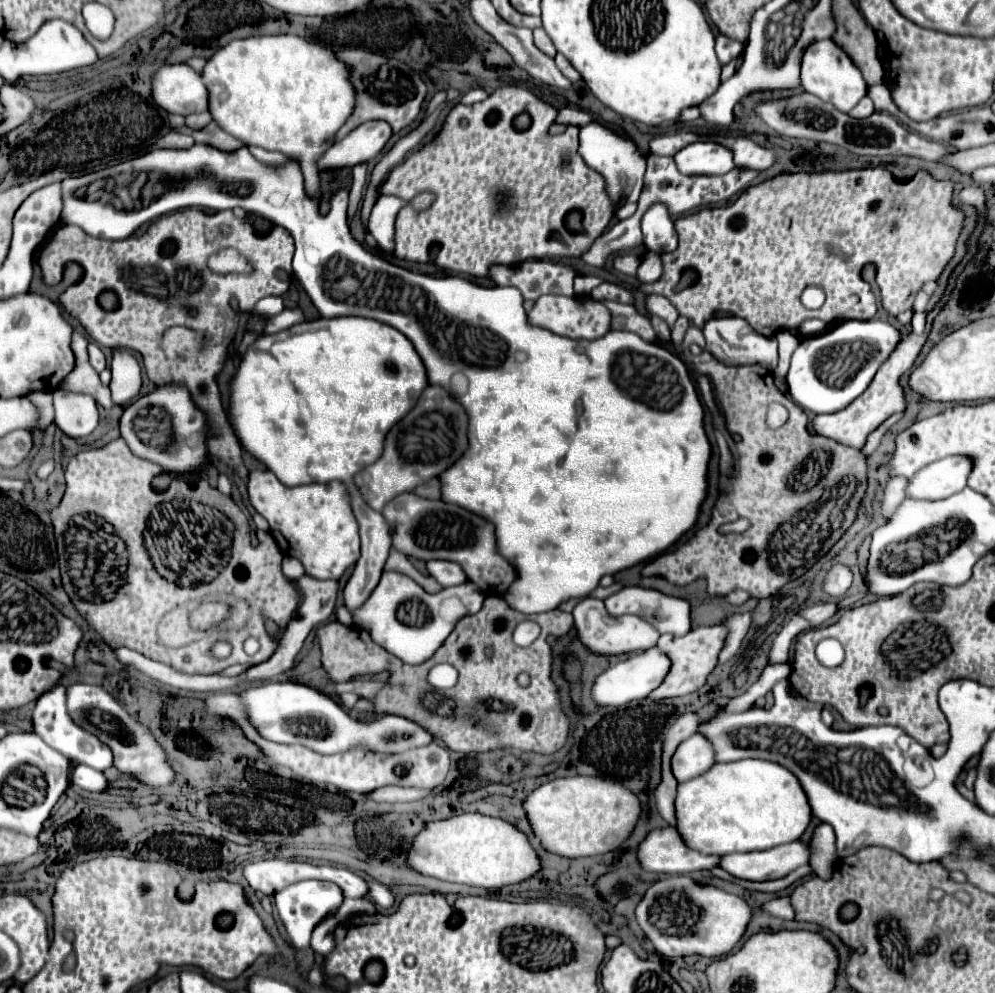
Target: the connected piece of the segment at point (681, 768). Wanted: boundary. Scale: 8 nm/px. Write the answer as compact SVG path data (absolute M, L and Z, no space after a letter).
M692 735L678 745L670 765L678 783L694 779L714 765L712 745L702 735Z

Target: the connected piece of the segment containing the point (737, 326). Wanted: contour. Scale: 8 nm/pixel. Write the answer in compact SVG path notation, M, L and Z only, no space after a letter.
M714 317L704 325L704 337L706 337L706 349L724 365L762 365L770 371L776 369L778 361L778 345L776 337L766 337L754 331L744 319L740 317Z

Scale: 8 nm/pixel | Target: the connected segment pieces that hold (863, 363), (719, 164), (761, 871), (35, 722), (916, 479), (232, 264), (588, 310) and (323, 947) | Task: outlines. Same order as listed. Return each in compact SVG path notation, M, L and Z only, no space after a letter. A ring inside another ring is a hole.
M840 321L828 331L806 337L792 355L786 375L788 393L808 413L836 413L866 391L876 369L900 341L900 331L886 321Z
M692 143L674 155L680 173L722 175L734 169L732 153L718 143Z
M794 841L778 845L766 851L752 853L730 853L720 857L720 867L738 879L748 881L768 881L780 879L800 865L808 863L808 845Z
M54 685L54 687L52 687L52 689L48 689L48 691L46 691L46 693L42 693L42 697L38 697L38 701L36 701L36 707L34 707L34 711L32 711L32 727L34 727L34 733L36 733L36 735L38 735L38 737L42 737L42 741L46 741L46 745L50 745L50 747L52 747L52 749L56 749L56 751L58 751L58 753L62 753L62 755L64 755L64 757L68 757L68 759L70 759L70 765L82 765L82 769L86 769L86 773L90 773L90 777L86 777L86 781L82 781L82 789L80 789L80 787L76 787L76 785L73 785L73 786L74 786L74 787L75 787L75 788L76 788L76 789L78 789L78 790L87 790L87 791L89 791L89 792L102 792L102 791L104 791L104 790L105 790L105 789L106 789L106 788L107 788L107 787L108 787L108 785L109 785L109 781L108 781L108 780L107 780L107 778L106 778L106 776L105 776L105 774L104 774L104 771L106 771L106 769L108 769L108 767L112 767L112 751L110 751L110 749L108 749L108 747L106 747L106 745L104 745L104 743L102 743L102 741L100 741L100 739L98 739L98 737L94 737L94 735L92 735L92 733L88 733L88 731L84 731L84 729L82 729L82 727L78 727L78 725L76 725L76 723L74 723L74 721L72 721L72 719L70 719L70 717L68 717L68 713L66 713L66 701L64 701L64 687L62 687L62 685Z
M954 455L934 461L910 477L906 489L908 499L928 499L938 501L946 499L966 487L970 473L970 461L966 457Z
M222 249L222 251L214 253L208 259L208 267L214 273L242 273L242 275L252 273L250 261L244 255L240 255L236 249ZM220 265L222 265L222 269L220 269Z
M544 295L536 301L534 309L528 313L528 321L536 327L544 327L556 335L564 335L570 339L598 339L610 331L610 313L608 309L590 299L590 297L564 297L564 295Z
M328 917L326 921L322 921L314 933L312 933L312 941L310 941L310 947L314 949L316 955L326 955L334 949L334 927L336 927L336 919L334 917Z

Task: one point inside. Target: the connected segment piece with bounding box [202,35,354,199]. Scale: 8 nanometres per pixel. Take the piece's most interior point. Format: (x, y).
(280, 92)

